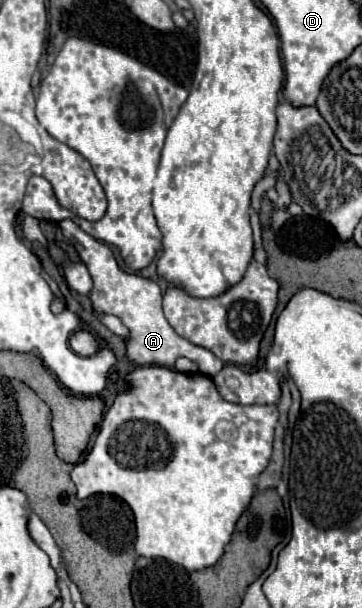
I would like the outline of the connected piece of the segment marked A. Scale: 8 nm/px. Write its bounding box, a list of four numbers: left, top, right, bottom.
[60,220,224,378]

